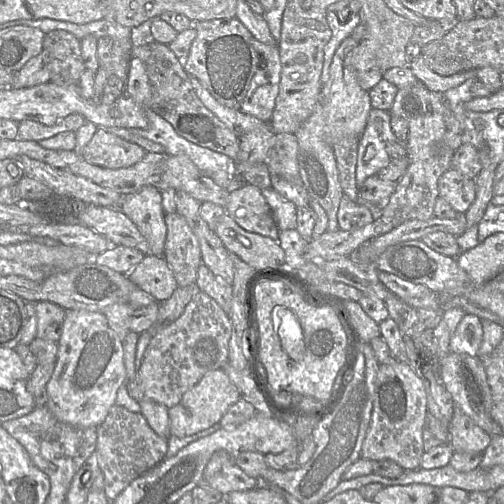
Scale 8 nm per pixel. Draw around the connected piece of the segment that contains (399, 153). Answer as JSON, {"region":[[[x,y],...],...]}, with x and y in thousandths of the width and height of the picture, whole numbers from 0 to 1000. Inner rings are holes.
{"region":[[[831,161],[790,177],[774,228],[800,234],[810,246],[810,272],[804,286],[768,282],[766,300],[776,315],[808,310],[812,329],[796,355],[786,361],[784,379],[756,425],[758,435],[778,435],[782,446],[827,435],[849,437],[861,429],[865,395],[871,389],[869,357],[895,333],[901,308],[883,282],[881,196],[877,185],[849,179]]]}

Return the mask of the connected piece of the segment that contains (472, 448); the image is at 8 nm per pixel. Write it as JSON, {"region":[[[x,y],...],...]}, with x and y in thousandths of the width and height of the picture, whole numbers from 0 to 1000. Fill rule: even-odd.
{"region":[[[901,806],[899,827],[891,841],[891,881],[903,897],[956,901],[968,887],[974,867]]]}

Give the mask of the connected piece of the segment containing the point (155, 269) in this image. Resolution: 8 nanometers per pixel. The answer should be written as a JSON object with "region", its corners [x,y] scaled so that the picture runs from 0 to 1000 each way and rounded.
{"region":[[[290,506],[250,548],[315,601],[333,595],[353,569],[323,508]]]}

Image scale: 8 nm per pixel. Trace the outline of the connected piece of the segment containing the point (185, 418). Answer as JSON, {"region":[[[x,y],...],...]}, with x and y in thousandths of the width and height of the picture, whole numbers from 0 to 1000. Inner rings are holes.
{"region":[[[442,732],[409,740],[375,772],[357,798],[335,810],[337,861],[355,869],[379,865],[433,839],[456,806],[478,790],[472,770],[456,756]]]}

